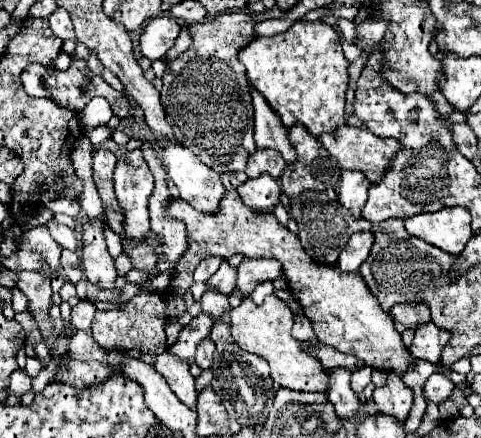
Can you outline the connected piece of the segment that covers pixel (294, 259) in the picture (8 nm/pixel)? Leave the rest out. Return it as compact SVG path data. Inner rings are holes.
M237 191L227 193L221 199L221 209L217 215L205 215L185 201L171 201L169 215L181 219L187 225L189 251L179 259L175 267L175 277L171 281L171 291L177 295L185 295L193 283L193 271L201 263L201 259L209 255L231 257L235 253L243 253L245 257L275 257L283 265L283 273L289 281L289 289L299 299L303 313L309 317L315 335L321 343L327 343L343 353L355 355L363 365L379 371L393 371L399 377L407 373L407 369L415 367L415 359L409 355L407 347L401 341L401 335L393 327L393 317L385 313L373 293L365 285L359 273L343 273L335 265L317 265L301 247L297 235L293 235L287 227L281 227L275 215L257 215L251 207L241 203Z

